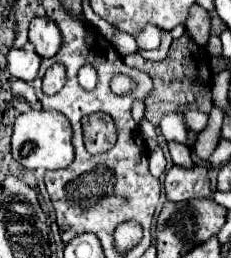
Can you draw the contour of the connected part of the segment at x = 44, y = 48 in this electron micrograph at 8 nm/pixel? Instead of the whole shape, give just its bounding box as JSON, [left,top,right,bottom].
[29,16,61,58]

